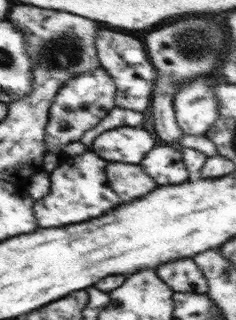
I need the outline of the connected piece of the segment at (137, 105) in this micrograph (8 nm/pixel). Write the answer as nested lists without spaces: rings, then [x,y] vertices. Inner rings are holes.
[[[102,30],[96,40],[97,57],[101,67],[112,77],[116,85],[115,107],[141,113],[150,106],[157,70],[144,46],[140,40],[112,30]]]

